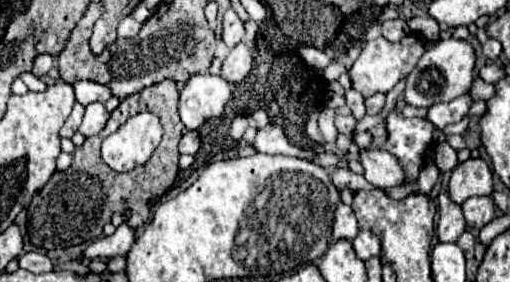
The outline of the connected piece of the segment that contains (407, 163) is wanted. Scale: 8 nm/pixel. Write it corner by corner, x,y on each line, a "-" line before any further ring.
392,112
386,120
386,142
384,148
392,154
406,174
406,184
418,180
420,168
434,146
434,124
422,118
404,118

